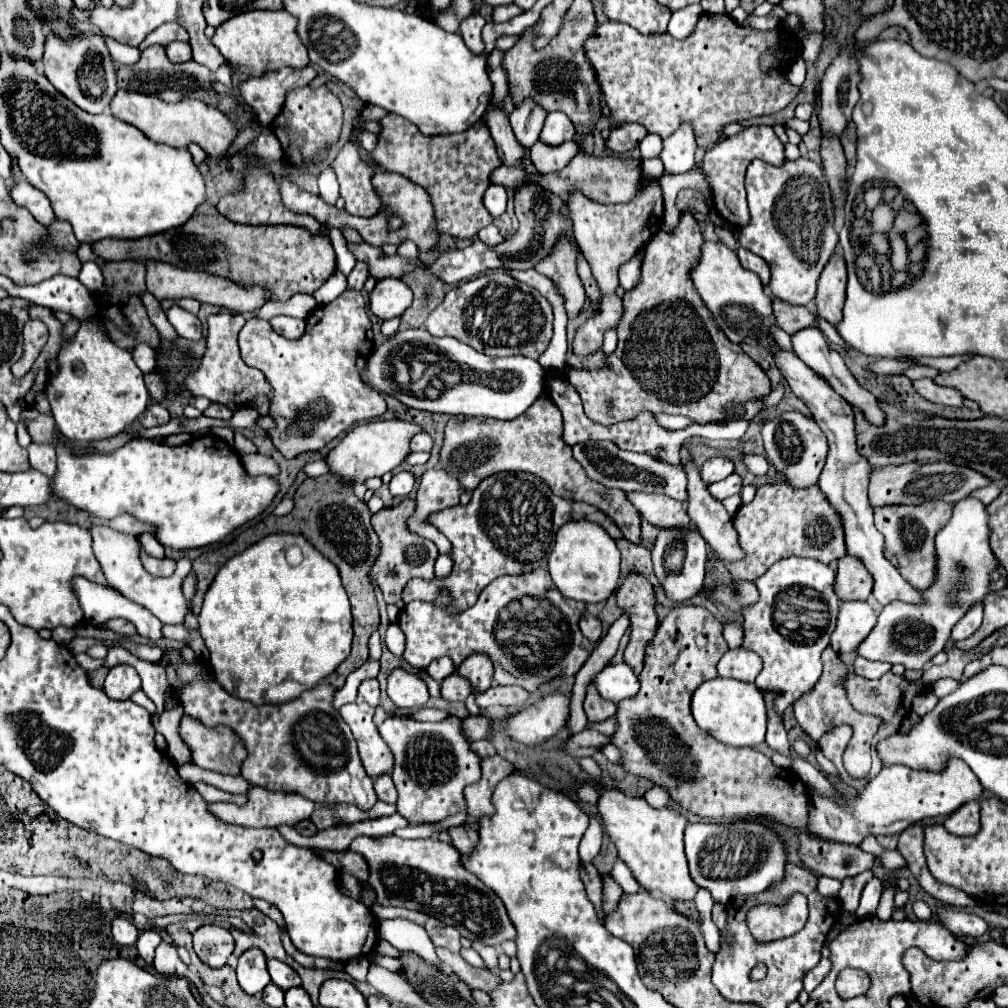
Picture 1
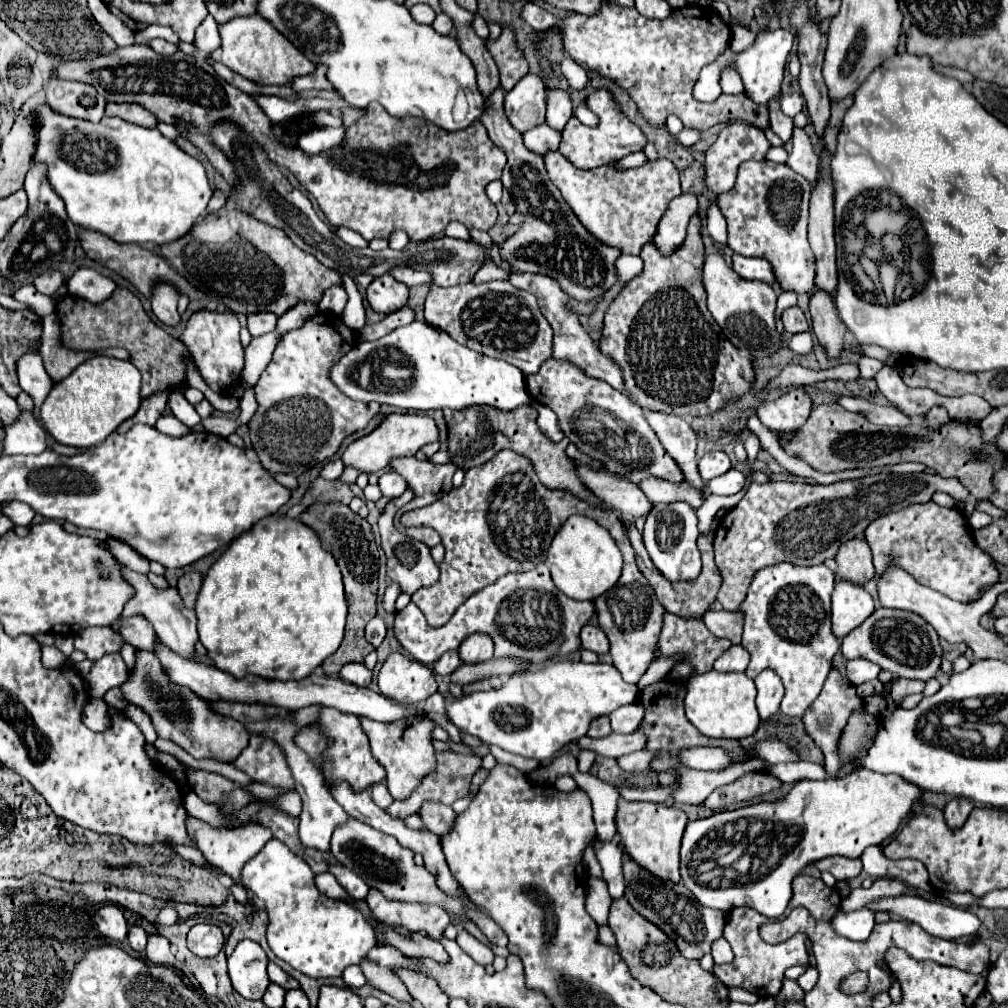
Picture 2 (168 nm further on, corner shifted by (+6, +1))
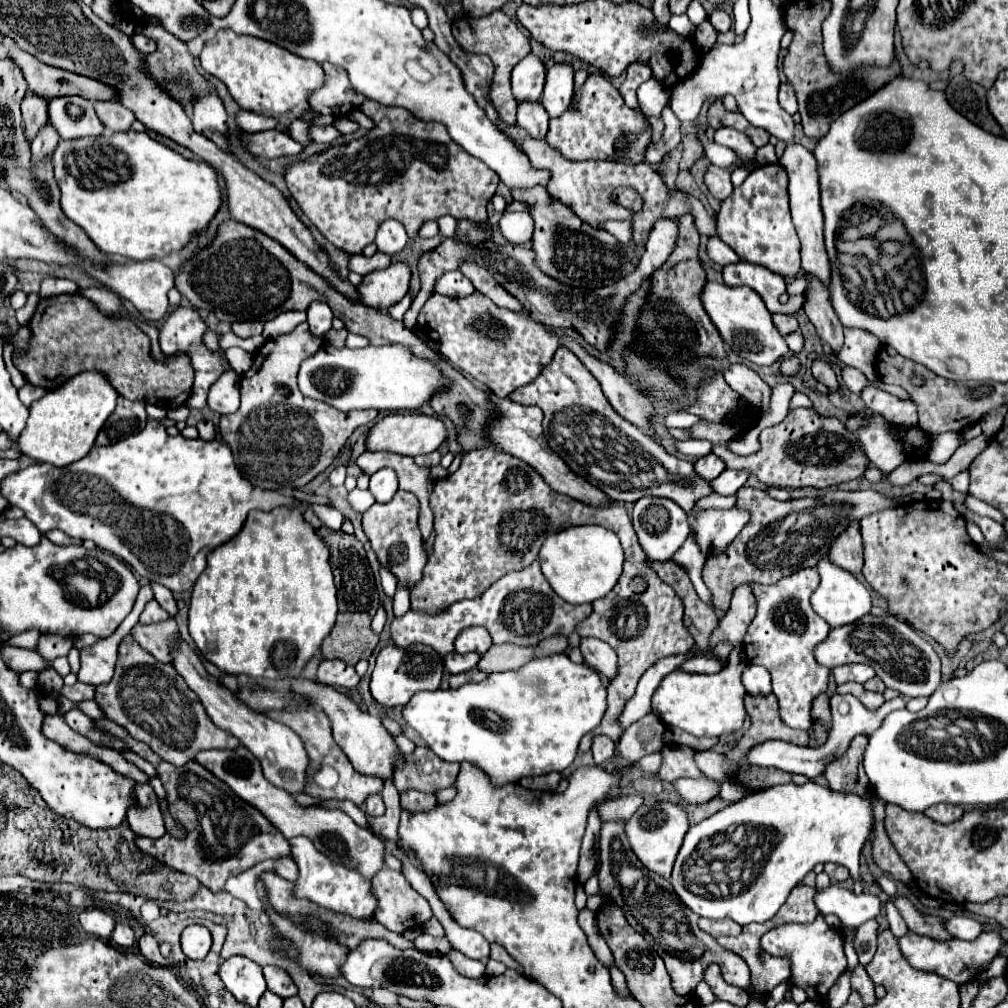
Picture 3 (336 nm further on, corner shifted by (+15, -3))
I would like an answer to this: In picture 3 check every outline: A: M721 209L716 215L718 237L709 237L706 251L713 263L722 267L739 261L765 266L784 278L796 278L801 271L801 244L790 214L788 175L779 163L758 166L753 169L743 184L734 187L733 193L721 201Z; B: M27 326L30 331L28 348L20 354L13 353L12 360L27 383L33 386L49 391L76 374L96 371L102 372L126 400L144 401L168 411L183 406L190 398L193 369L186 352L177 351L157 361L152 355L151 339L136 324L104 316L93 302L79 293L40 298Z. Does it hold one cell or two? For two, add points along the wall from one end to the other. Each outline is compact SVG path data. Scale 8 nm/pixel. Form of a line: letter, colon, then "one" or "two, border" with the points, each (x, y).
A: two, border (717, 237), (730, 248), (741, 260)
B: one

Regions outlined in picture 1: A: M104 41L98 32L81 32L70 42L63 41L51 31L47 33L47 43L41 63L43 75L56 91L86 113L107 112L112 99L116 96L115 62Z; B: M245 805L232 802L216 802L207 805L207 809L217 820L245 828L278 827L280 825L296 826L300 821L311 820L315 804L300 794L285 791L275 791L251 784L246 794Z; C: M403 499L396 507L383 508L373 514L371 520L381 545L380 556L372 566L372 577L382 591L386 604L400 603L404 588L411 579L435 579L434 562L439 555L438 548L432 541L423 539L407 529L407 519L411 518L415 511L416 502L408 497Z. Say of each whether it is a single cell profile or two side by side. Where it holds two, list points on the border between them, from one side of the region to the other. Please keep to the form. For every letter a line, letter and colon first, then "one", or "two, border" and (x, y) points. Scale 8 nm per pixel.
A: one
B: one
C: one

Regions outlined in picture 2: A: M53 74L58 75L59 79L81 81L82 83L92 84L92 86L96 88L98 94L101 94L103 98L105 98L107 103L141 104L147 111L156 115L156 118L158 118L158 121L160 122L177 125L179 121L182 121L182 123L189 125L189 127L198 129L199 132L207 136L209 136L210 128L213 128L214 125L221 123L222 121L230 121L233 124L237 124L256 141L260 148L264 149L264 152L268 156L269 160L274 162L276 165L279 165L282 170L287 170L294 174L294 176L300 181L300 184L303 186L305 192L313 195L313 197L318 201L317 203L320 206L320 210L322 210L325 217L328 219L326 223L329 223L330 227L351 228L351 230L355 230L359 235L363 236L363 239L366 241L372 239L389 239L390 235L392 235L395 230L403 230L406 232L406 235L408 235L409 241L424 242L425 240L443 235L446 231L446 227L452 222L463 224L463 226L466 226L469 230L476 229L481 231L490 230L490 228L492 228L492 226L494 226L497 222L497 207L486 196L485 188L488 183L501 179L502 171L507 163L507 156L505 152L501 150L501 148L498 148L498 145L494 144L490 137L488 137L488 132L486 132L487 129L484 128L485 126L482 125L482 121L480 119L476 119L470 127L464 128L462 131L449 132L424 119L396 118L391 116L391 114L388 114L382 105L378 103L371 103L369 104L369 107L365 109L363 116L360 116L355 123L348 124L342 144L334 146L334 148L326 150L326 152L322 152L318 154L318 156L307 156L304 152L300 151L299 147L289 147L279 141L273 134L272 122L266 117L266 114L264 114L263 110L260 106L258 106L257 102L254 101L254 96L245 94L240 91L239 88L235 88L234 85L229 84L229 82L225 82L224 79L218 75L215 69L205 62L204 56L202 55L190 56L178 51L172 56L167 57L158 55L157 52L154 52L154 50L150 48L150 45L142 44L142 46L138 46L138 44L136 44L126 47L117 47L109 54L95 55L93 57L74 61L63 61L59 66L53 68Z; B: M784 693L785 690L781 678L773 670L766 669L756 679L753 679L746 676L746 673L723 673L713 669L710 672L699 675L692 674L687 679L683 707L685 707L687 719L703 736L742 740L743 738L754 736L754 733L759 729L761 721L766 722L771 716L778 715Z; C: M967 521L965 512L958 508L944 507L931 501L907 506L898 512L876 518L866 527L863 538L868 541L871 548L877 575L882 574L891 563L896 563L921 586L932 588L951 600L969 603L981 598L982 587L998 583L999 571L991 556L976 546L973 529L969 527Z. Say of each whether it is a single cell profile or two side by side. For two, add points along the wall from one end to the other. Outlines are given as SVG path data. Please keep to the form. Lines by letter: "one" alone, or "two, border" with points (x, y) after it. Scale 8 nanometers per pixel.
A: one
B: two, border (754, 679), (753, 682), (756, 689), (754, 703), (761, 720)
C: one

